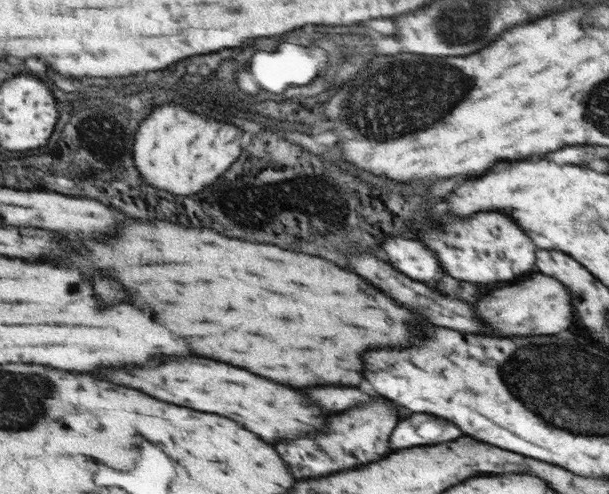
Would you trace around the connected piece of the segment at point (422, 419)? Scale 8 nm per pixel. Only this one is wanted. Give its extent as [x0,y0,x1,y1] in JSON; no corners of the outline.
[394,413,460,449]

